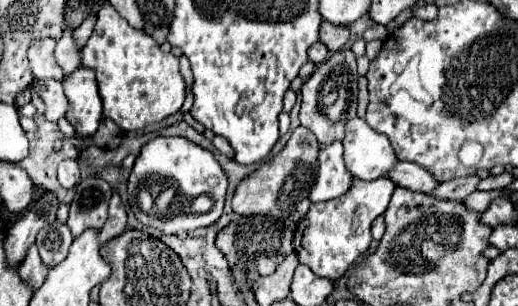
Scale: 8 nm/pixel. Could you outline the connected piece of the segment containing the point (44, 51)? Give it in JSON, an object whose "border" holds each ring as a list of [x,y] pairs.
{"border":[[[45,39],[41,43],[31,45],[29,49],[29,63],[35,73],[35,79],[55,79],[63,81],[63,69],[55,59],[55,45],[57,41]]]}

